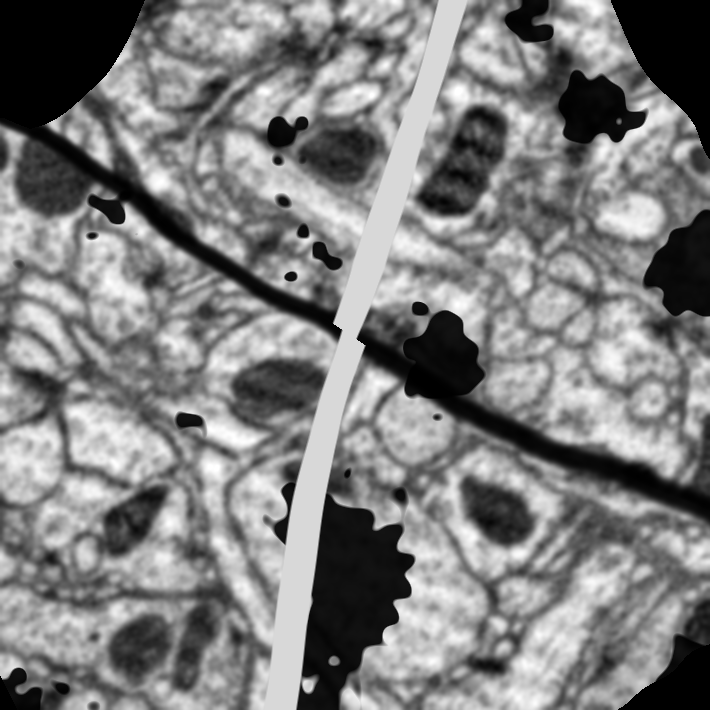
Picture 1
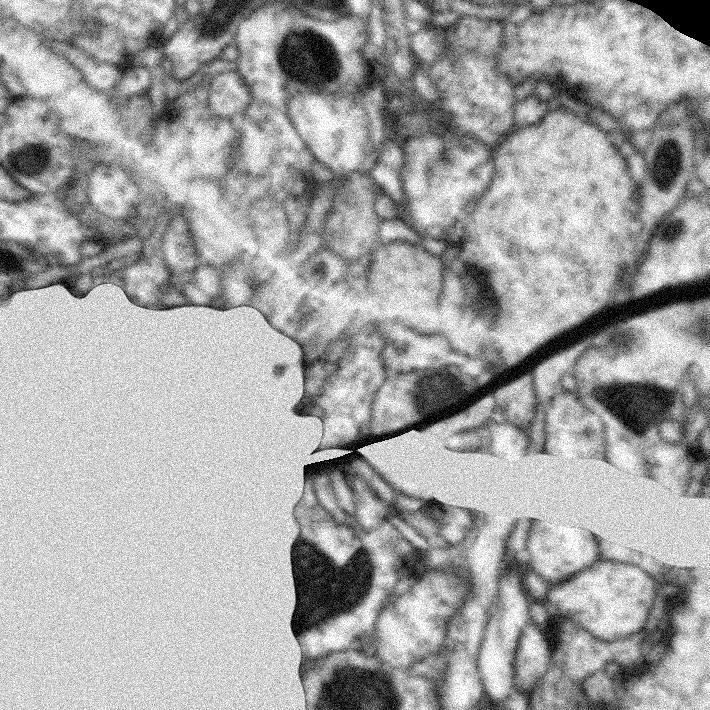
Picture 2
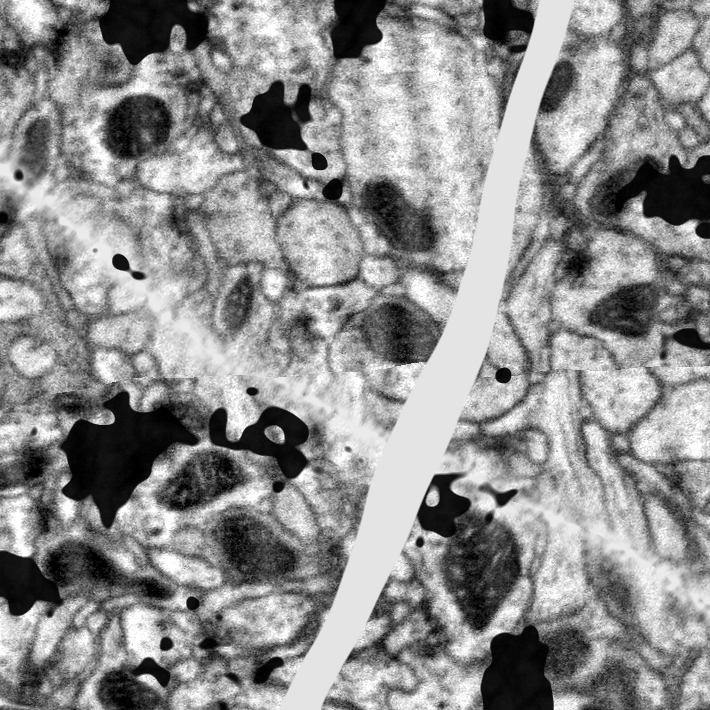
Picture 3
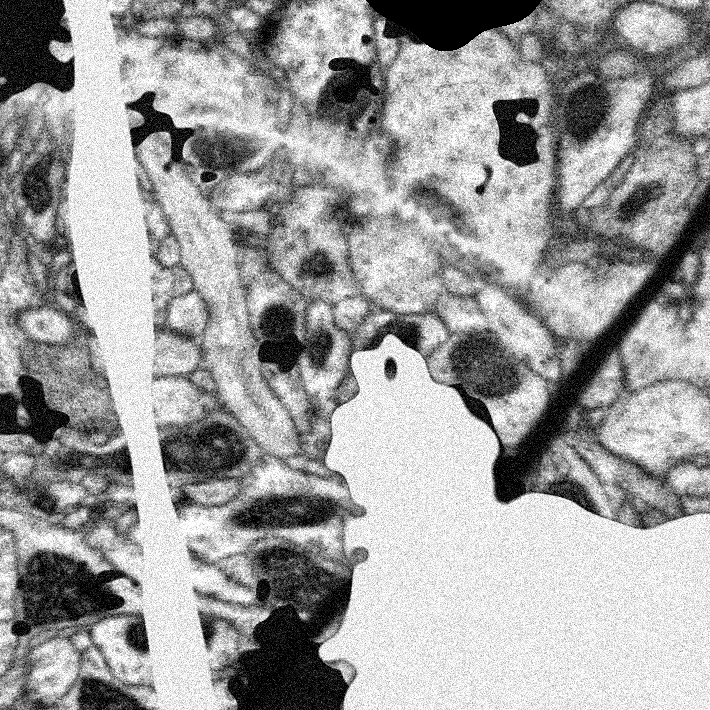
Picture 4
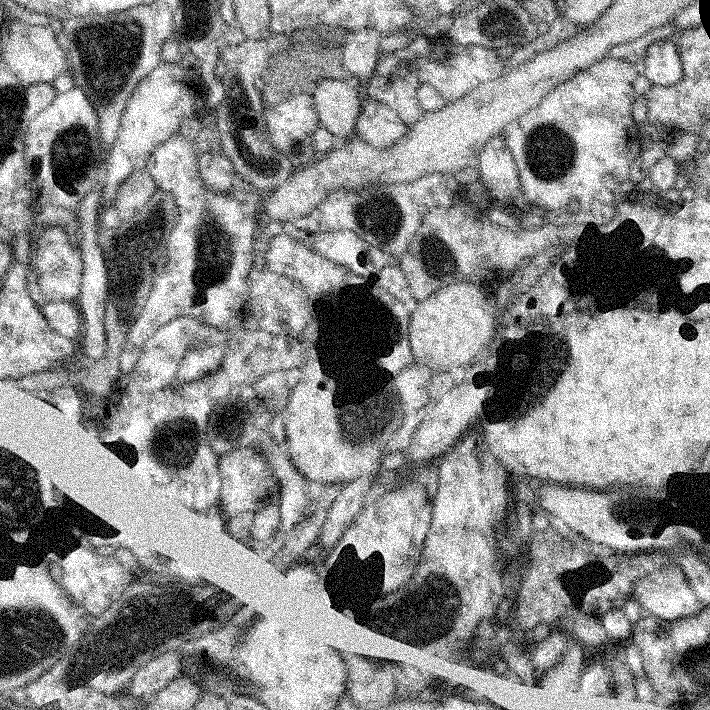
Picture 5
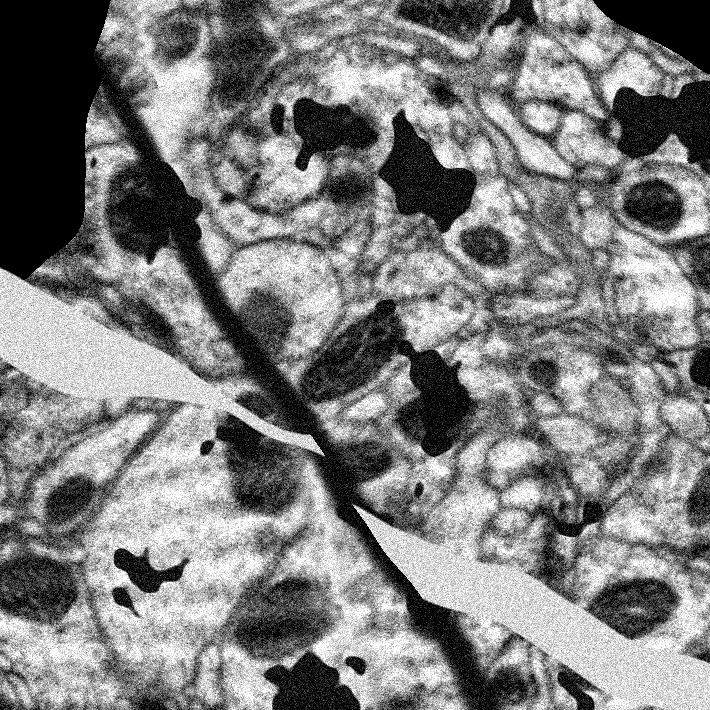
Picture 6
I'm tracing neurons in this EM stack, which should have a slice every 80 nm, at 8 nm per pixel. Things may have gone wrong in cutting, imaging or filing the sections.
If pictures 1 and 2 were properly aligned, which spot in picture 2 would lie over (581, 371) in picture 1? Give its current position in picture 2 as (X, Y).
(238, 168)

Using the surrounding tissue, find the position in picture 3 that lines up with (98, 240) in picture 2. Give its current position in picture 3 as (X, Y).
(77, 402)

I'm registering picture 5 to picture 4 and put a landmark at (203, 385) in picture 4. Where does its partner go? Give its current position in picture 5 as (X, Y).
(319, 145)

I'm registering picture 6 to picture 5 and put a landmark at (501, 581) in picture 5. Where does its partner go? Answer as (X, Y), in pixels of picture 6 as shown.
(118, 295)

